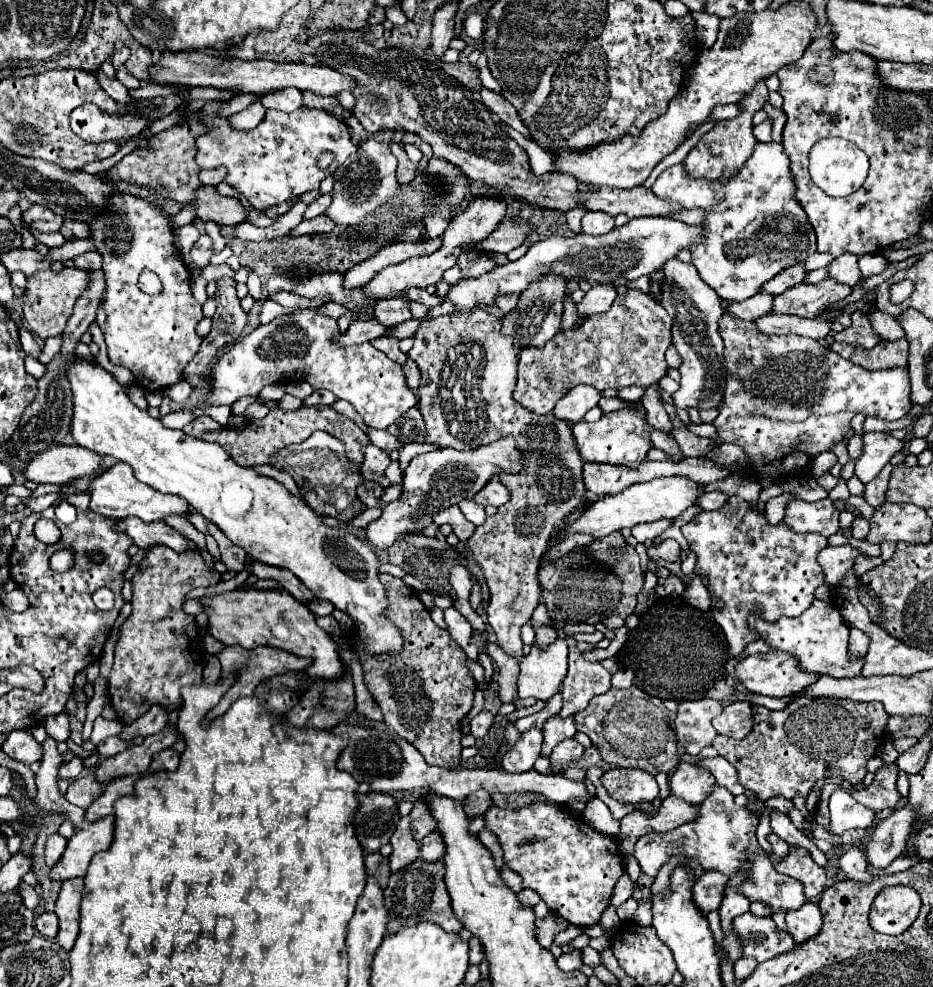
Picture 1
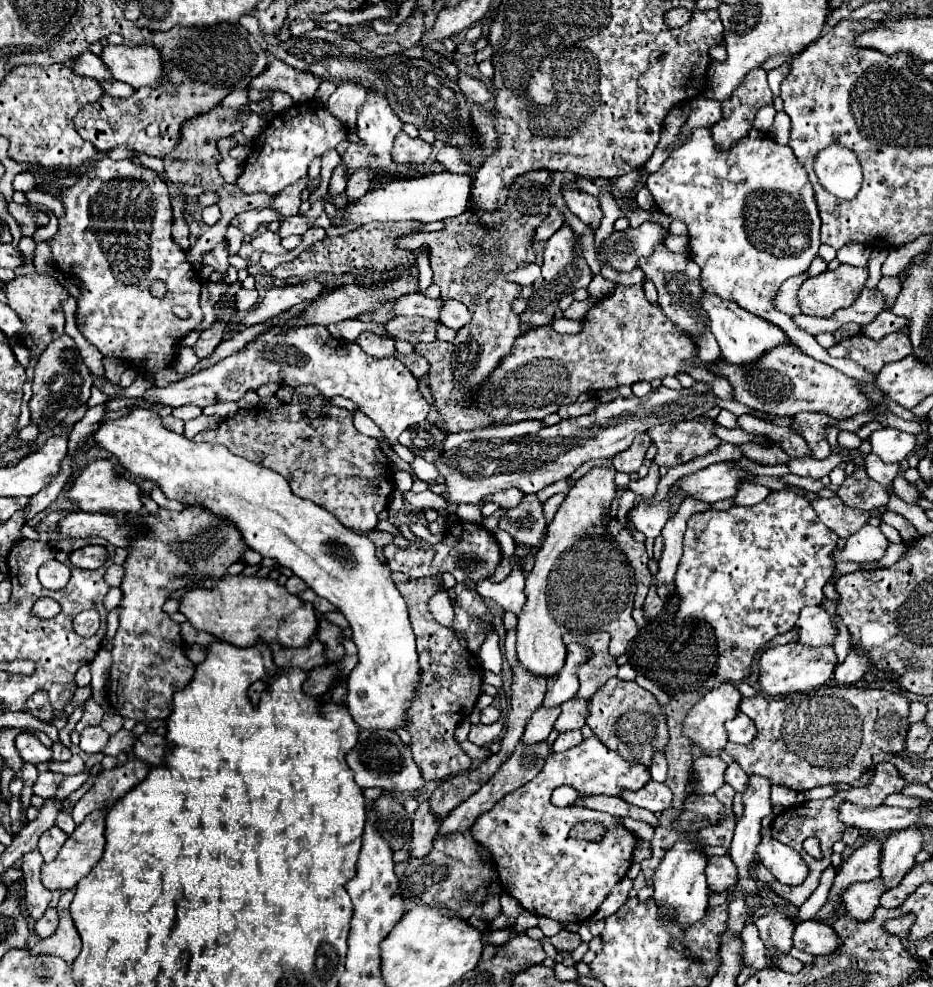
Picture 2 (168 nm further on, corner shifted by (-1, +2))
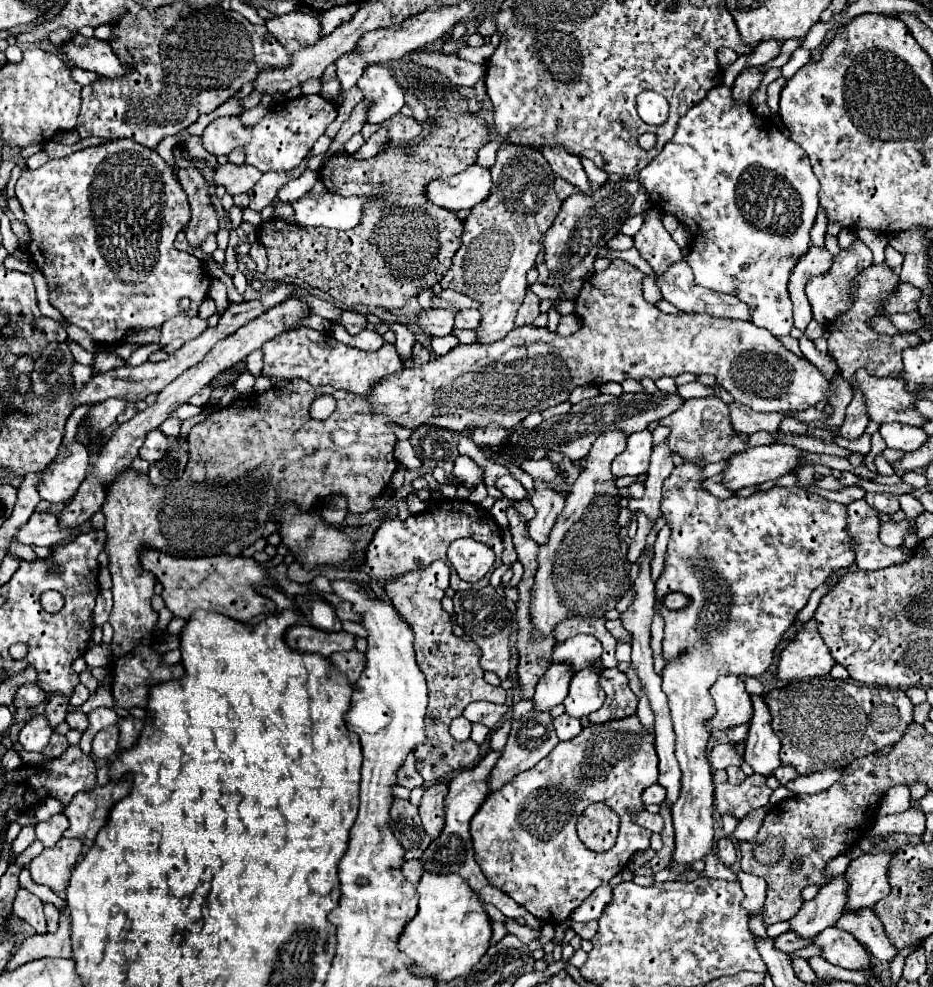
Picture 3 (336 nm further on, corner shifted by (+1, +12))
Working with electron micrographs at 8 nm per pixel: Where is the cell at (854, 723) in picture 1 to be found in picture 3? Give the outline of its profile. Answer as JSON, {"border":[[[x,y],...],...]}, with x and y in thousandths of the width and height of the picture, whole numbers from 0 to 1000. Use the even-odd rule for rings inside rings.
{"border":[[[878,686],[878,688],[869,688],[869,690],[852,690],[848,694],[841,694],[839,698],[829,698],[826,702],[820,702],[816,706],[820,708],[820,714],[824,716],[826,737],[829,737],[829,741],[837,749],[837,773],[844,773],[844,775],[852,777],[856,785],[869,785],[869,783],[878,783],[878,781],[884,781],[884,779],[901,779],[901,777],[908,777],[910,773],[914,773],[914,769],[923,769],[927,765],[934,765],[934,763],[938,763],[940,759],[944,759],[949,755],[959,755],[968,747],[968,743],[972,741],[972,737],[979,733],[979,712],[974,710],[974,706],[970,704],[968,698],[919,694],[919,692],[899,690],[899,688],[893,688],[893,686],[882,686],[882,688]]]}

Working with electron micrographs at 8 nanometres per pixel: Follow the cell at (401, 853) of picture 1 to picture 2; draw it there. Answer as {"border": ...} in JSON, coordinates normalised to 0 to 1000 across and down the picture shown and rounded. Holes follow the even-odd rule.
{"border":[[[453,812],[443,826],[443,848],[438,852],[441,868],[456,868],[462,862],[471,836],[473,836],[473,830],[468,830],[462,824],[460,812]]]}

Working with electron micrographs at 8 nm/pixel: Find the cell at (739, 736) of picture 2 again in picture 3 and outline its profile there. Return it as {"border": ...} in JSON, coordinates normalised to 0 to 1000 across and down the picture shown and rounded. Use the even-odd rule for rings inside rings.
{"border":[[[796,733],[796,735],[790,735],[790,737],[781,737],[777,743],[783,751],[796,751],[801,747],[801,741],[803,741],[803,733]]]}

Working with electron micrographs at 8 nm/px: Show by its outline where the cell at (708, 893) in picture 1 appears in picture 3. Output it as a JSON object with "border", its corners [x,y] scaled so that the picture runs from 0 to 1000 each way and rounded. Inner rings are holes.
{"border":[[[775,848],[775,850],[771,850],[771,854],[768,854],[768,868],[771,868],[771,872],[775,874],[775,876],[788,876],[788,872],[790,872],[790,864],[788,864],[788,858],[786,858],[786,854],[783,854],[783,850],[779,850],[779,848]]]}

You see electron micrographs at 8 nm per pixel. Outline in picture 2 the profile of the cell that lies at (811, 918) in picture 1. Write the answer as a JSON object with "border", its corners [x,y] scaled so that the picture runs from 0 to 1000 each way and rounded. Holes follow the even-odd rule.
{"border":[[[871,931],[856,935],[850,945],[850,959],[874,970],[895,966],[895,961],[899,961],[899,955],[901,951],[889,937],[882,937],[880,933]]]}

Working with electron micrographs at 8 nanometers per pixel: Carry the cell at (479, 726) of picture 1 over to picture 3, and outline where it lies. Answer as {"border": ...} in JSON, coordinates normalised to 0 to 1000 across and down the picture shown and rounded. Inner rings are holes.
{"border":[[[509,710],[505,712],[498,720],[496,720],[496,726],[503,728],[505,733],[518,733],[522,737],[531,737],[537,726],[543,722],[543,714],[535,714],[535,712],[524,712],[524,710]]]}

